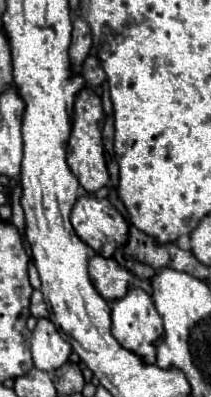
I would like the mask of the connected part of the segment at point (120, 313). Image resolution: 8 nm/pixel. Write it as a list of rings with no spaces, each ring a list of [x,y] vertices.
[[[131,289],[125,297],[115,299],[111,303],[111,333],[113,337],[131,353],[139,355],[143,359],[143,363],[153,365],[157,361],[157,347],[155,347],[155,339],[159,339],[159,335],[163,333],[163,321],[153,305],[153,299],[143,291],[143,289]]]

